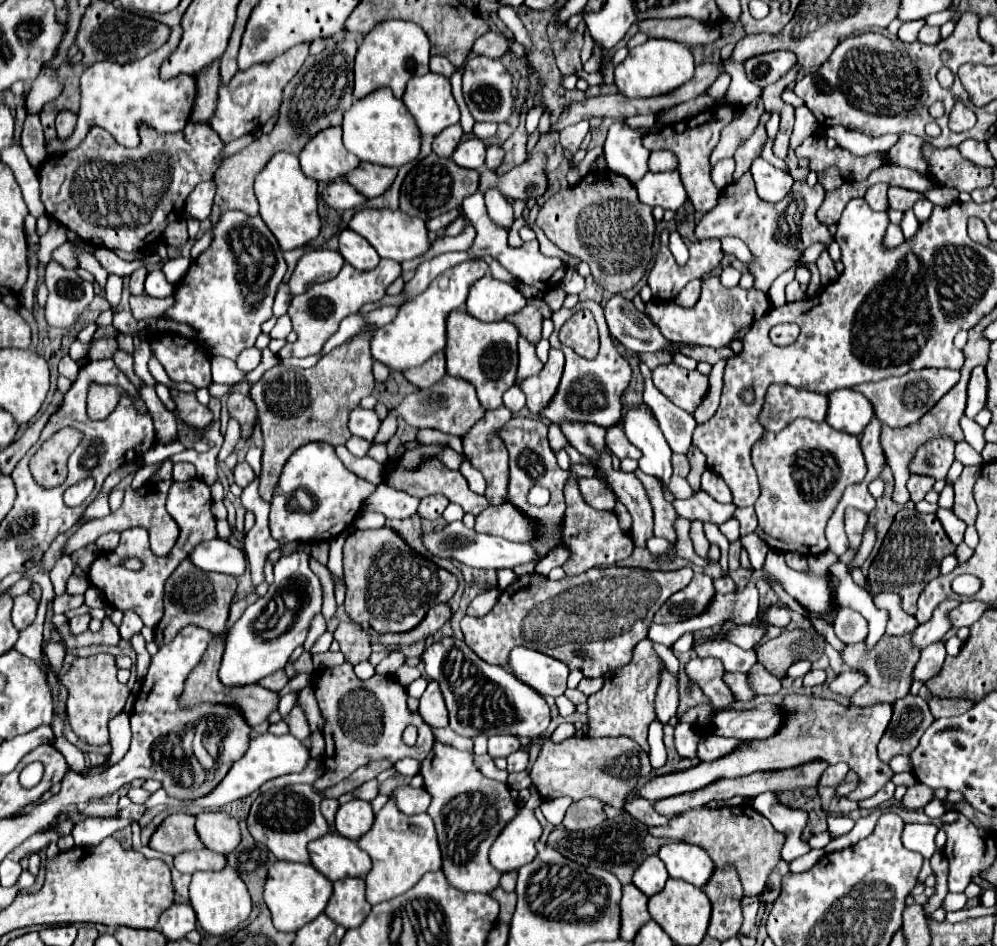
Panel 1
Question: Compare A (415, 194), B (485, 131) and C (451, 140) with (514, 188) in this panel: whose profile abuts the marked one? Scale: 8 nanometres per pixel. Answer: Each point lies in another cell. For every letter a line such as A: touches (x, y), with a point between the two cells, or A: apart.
A: touches (478, 179)
B: apart
C: apart

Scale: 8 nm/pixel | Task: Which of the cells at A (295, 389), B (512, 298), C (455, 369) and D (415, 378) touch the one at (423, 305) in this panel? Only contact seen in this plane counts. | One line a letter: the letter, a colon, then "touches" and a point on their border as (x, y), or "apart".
A: touches (369, 345)
B: touches (470, 286)
C: touches (445, 325)
D: touches (424, 362)

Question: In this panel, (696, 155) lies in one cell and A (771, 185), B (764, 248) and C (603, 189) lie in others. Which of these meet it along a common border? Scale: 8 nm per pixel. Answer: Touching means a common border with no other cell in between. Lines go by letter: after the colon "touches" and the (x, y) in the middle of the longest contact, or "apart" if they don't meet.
A: apart
B: touches (716, 203)
C: apart

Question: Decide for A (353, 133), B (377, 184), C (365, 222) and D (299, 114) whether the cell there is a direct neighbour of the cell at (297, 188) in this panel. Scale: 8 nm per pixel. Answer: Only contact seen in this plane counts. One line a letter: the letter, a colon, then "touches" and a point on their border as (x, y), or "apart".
A: apart
B: apart
C: apart
D: touches (262, 170)

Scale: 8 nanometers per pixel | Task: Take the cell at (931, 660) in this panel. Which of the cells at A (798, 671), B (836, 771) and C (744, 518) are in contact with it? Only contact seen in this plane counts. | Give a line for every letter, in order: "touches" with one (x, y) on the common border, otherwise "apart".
A: apart
B: apart
C: apart

